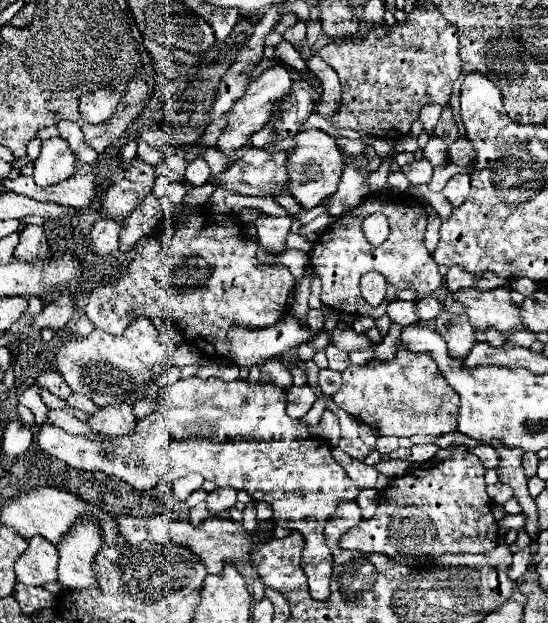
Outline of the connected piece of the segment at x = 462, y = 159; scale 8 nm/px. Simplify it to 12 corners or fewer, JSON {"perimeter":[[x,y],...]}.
{"perimeter":[[459,115],[455,123],[461,137],[451,145],[449,159],[457,165],[475,161],[473,143],[463,135]]}

